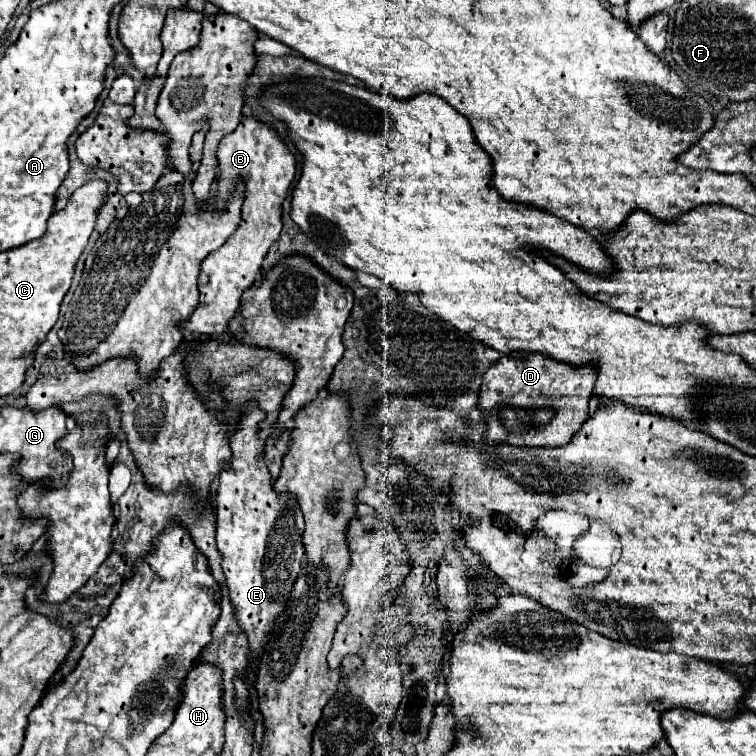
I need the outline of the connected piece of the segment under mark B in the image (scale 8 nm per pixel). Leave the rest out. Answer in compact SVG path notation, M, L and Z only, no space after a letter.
M243 118L235 132L227 134L223 142L219 142L217 160L219 174L213 182L215 210L223 210L235 186L243 184L243 216L229 240L201 262L199 306L187 320L179 322L183 334L199 334L209 338L223 336L227 324L241 310L243 292L261 278L263 260L271 244L277 242L281 236L281 204L295 176L295 156L289 152L289 148L271 126L265 126L255 118Z

